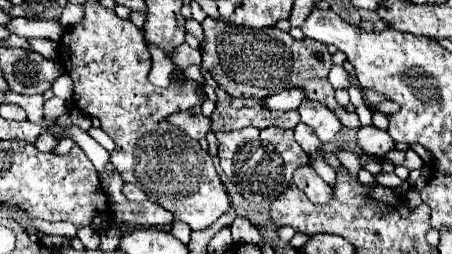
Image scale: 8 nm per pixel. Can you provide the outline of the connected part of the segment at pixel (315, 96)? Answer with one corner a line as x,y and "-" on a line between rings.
210,17
202,21
202,27
206,37
202,49
202,69
208,71
214,81
232,97
268,97
282,89
298,87
304,91
306,99
318,101
330,111
336,111
344,127
354,129
360,123
356,113
348,113
334,99
334,89
328,85
328,69
332,67
332,61
324,43
308,37
298,41
290,33
284,33
276,27
236,27

